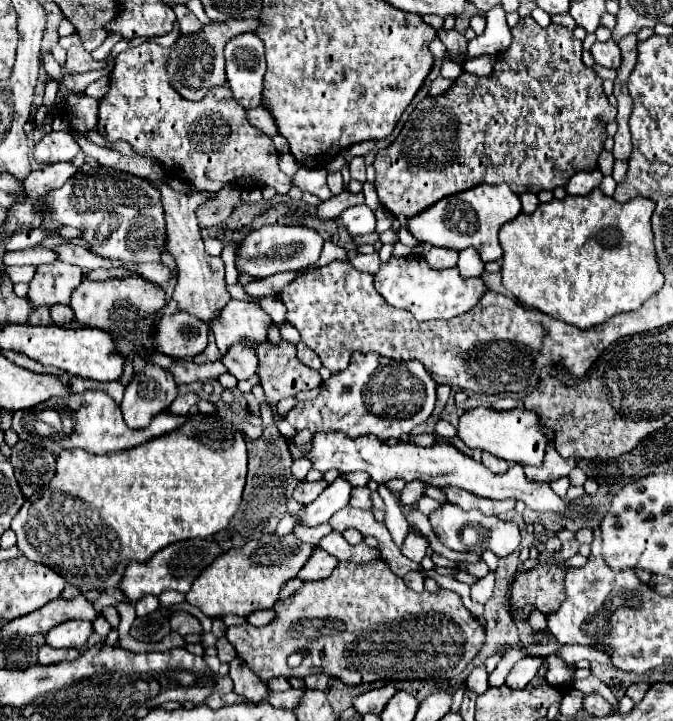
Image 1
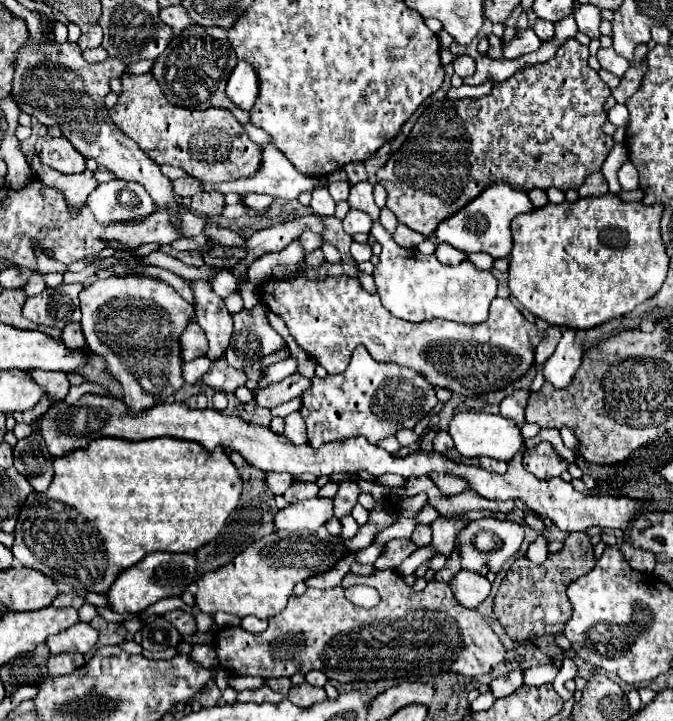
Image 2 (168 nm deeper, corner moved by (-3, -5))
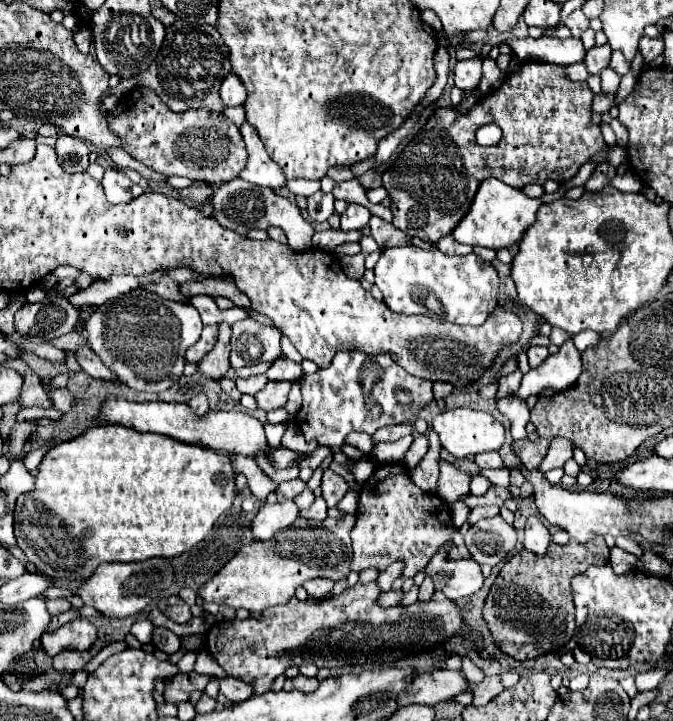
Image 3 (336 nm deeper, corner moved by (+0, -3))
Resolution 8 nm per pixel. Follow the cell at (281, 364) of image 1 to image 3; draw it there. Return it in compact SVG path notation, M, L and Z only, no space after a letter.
M269 381L261 391L255 393L255 401L263 411L285 407L291 381Z

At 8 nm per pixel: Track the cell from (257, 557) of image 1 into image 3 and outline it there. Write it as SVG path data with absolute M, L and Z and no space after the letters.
M355 515L345 519L309 521L299 519L291 529L279 531L269 541L251 541L245 545L211 581L199 587L201 601L213 601L217 605L229 605L233 609L247 609L261 613L267 607L287 603L295 589L309 579L327 577L339 581L351 571L351 529L355 527Z

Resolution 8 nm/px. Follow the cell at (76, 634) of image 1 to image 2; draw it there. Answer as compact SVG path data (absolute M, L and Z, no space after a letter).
M76 623L68 631L48 637L46 645L50 653L88 653L98 643L98 631L88 623Z

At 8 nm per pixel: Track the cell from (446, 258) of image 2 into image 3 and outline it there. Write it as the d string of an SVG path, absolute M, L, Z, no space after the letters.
M445 235L445 237L441 237L441 239L437 241L437 249L439 249L441 253L449 255L449 257L453 257L453 255L469 255L469 253L473 251L473 247L457 243L457 241L455 241L451 235Z

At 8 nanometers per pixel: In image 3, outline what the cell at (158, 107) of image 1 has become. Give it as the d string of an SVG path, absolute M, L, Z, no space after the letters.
M137 87L133 93L117 103L113 111L107 113L109 127L125 139L125 151L135 157L137 161L145 163L147 167L165 173L165 175L179 175L179 177L189 177L195 181L203 181L209 185L223 185L239 175L239 171L247 163L247 151L245 151L245 141L239 131L239 127L229 121L223 113L213 113L205 109L193 109L185 113L175 113L161 99L157 97L155 91L149 91L147 87Z

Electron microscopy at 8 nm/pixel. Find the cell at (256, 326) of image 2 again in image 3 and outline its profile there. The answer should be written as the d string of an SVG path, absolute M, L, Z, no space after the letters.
M253 319L233 323L231 335L231 367L241 369L259 361L273 363L281 355L281 331L259 325Z

